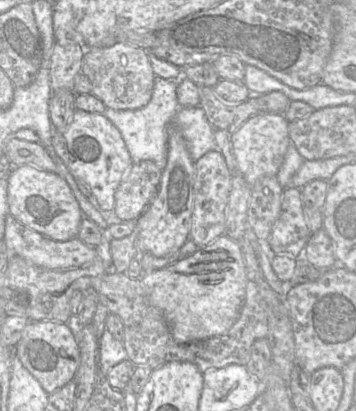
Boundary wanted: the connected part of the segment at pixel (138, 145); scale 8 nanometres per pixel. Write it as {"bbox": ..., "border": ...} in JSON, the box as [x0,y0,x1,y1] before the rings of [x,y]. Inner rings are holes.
{"bbox":[103,76,217,172],"border":[[[155,76],[153,94],[149,103],[134,110],[106,108],[103,115],[119,130],[133,162],[152,160],[163,172],[168,157],[168,129],[176,127],[182,134],[194,162],[209,151],[217,150],[215,129],[209,123],[201,106],[182,107],[177,100],[177,82]]]}

